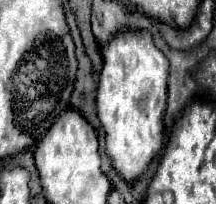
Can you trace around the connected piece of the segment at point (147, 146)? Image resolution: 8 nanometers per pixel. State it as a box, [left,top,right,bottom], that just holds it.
[97,34,169,184]

